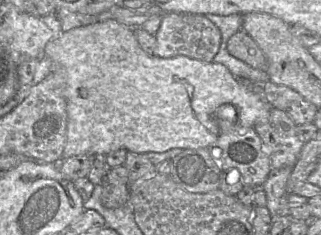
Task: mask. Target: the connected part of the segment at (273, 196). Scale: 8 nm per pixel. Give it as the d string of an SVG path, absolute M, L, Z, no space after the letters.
M293 167L271 170L268 178L261 186L266 193L266 208L272 217L288 215L289 204L286 200L287 182Z

